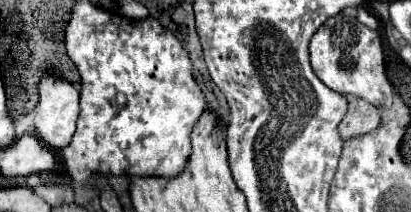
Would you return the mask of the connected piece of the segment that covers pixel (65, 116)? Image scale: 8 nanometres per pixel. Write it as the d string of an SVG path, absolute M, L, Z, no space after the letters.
M43 74L39 82L39 104L35 108L35 128L55 150L67 146L79 118L79 92L65 78Z

